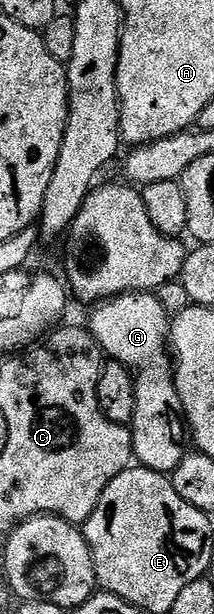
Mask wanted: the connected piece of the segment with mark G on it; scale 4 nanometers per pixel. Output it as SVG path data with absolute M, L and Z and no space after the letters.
M131 292L93 307L88 329L107 359L126 366L134 376L136 412L132 423L134 458L148 470L169 475L188 453L188 423L174 383L170 344L171 315L154 292Z

